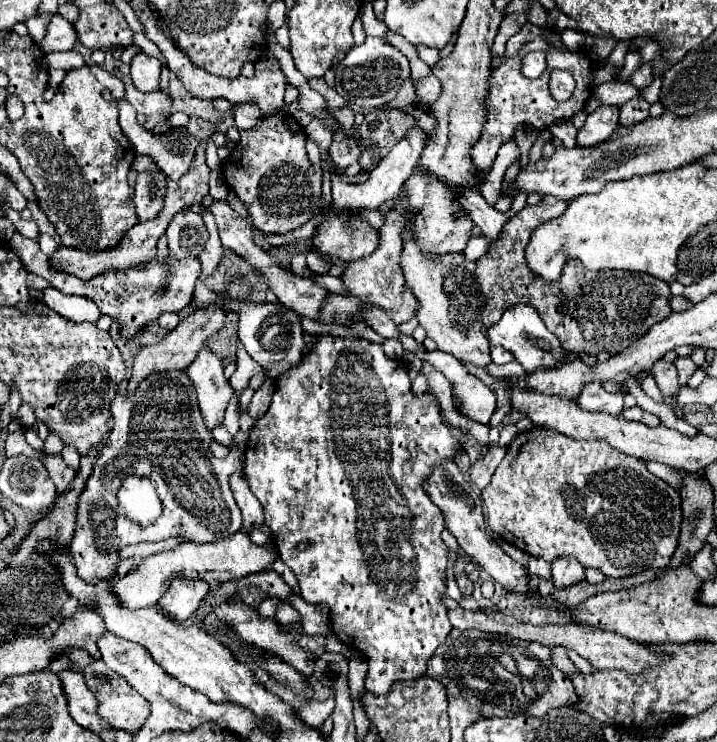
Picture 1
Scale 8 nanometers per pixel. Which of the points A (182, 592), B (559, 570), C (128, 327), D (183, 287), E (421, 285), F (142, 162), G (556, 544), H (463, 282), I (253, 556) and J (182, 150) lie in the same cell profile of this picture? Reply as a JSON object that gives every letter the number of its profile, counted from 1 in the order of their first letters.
{"A":1,"B":2,"C":3,"D":3,"E":4,"F":5,"G":6,"H":4,"I":7,"J":8}

